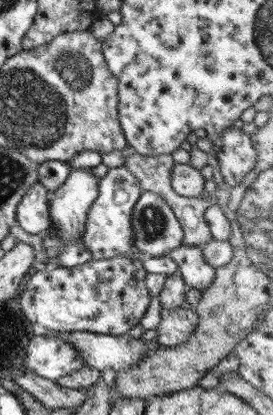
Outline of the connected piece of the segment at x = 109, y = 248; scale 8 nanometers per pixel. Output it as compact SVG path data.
M110 161L107 172L98 179L98 192L89 206L86 213L84 232L82 233L82 244L88 253L91 253L91 260L111 259L113 257L123 257L142 262L145 259L143 252L134 246L134 235L131 227L131 210L139 197L142 189L138 184L137 178L124 166L123 163Z

